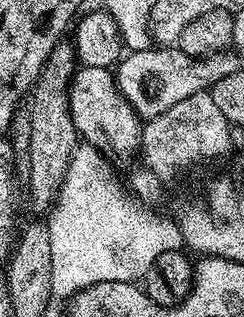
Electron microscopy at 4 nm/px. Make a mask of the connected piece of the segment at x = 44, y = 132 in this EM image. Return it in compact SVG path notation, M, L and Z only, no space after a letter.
M61 40L45 60L40 76L30 91L32 111L28 114L28 190L33 208L41 212L47 211L55 202L72 152L78 145L68 95L72 76L77 69L77 51L72 46L68 47L67 41Z

